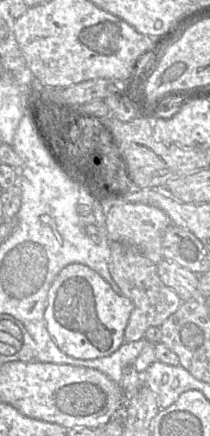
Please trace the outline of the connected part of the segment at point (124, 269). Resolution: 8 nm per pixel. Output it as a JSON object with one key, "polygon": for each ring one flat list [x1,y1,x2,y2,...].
{"polygon":[[110,242,108,269,123,295,133,303,133,310,124,331,124,342,136,342,143,339,145,331,149,327,160,327,180,307,180,298,161,281,157,273,157,266,134,246]]}

